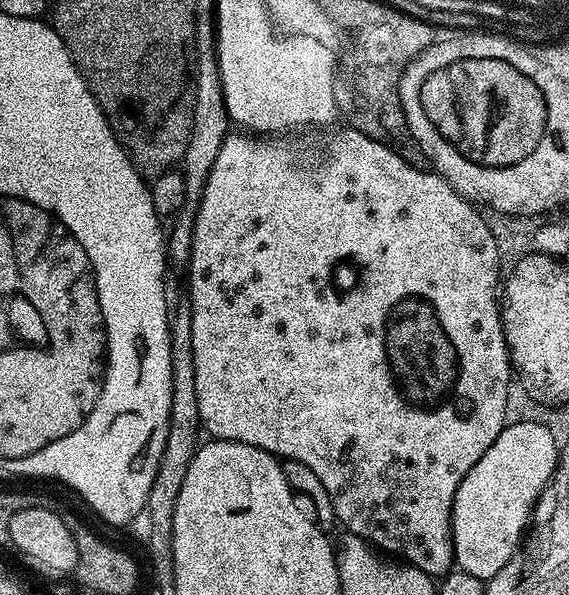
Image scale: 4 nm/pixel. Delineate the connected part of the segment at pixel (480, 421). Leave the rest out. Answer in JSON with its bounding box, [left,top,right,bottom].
[189,127,513,579]

